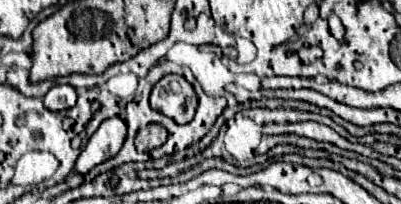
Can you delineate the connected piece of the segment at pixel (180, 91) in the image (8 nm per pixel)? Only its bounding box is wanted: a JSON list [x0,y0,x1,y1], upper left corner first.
[151,74,197,124]

